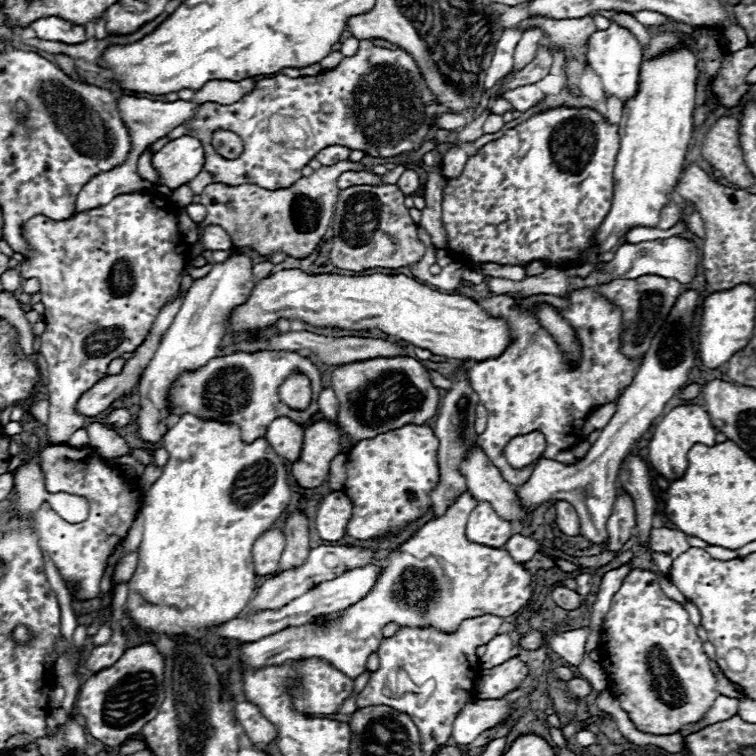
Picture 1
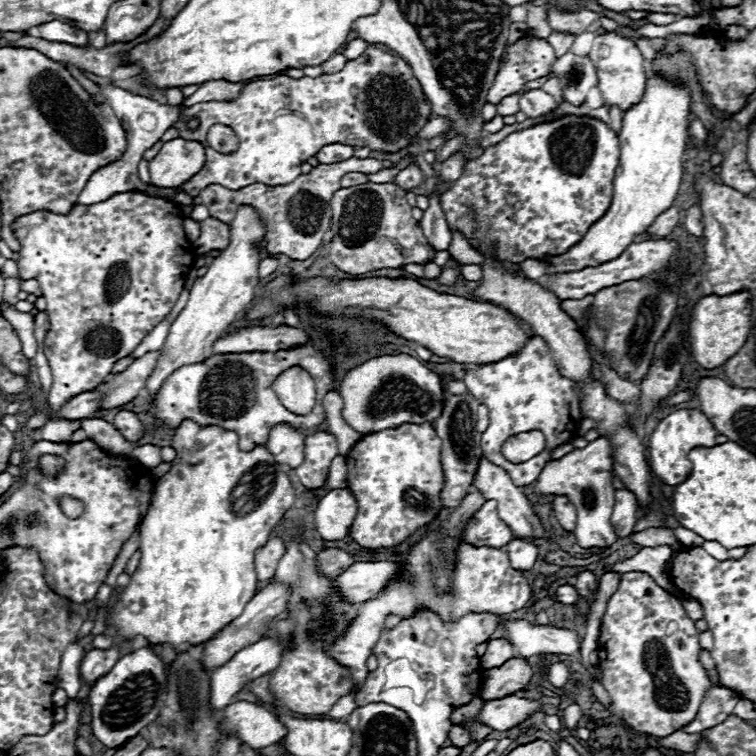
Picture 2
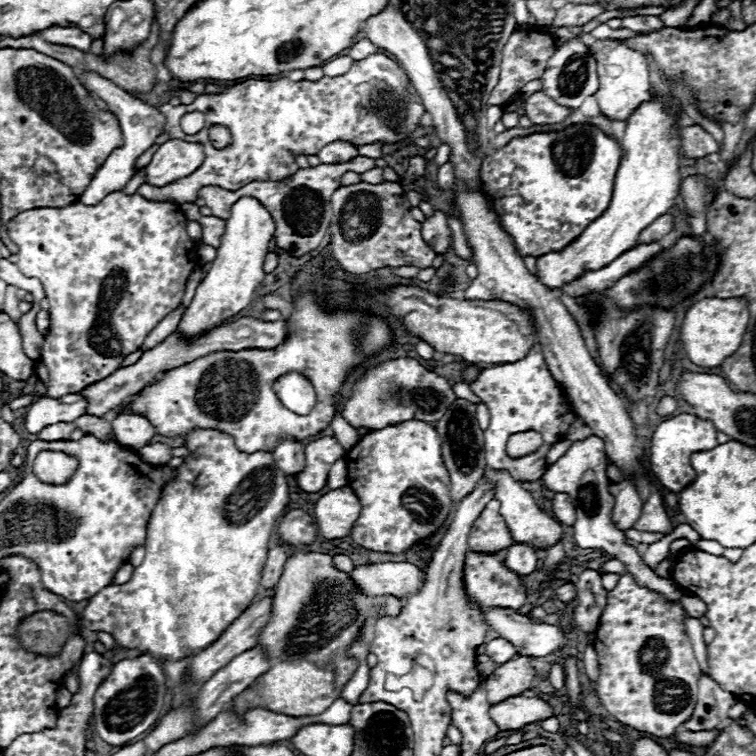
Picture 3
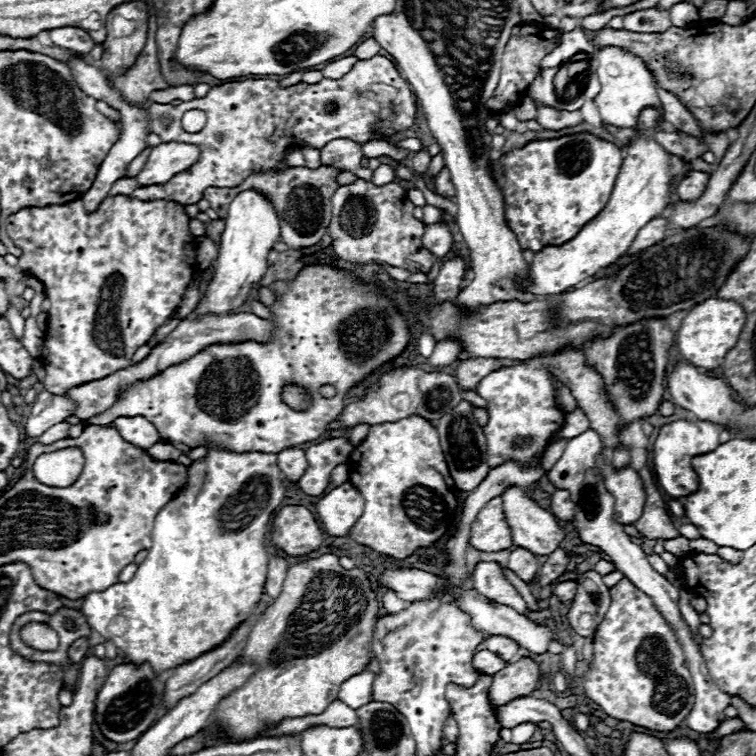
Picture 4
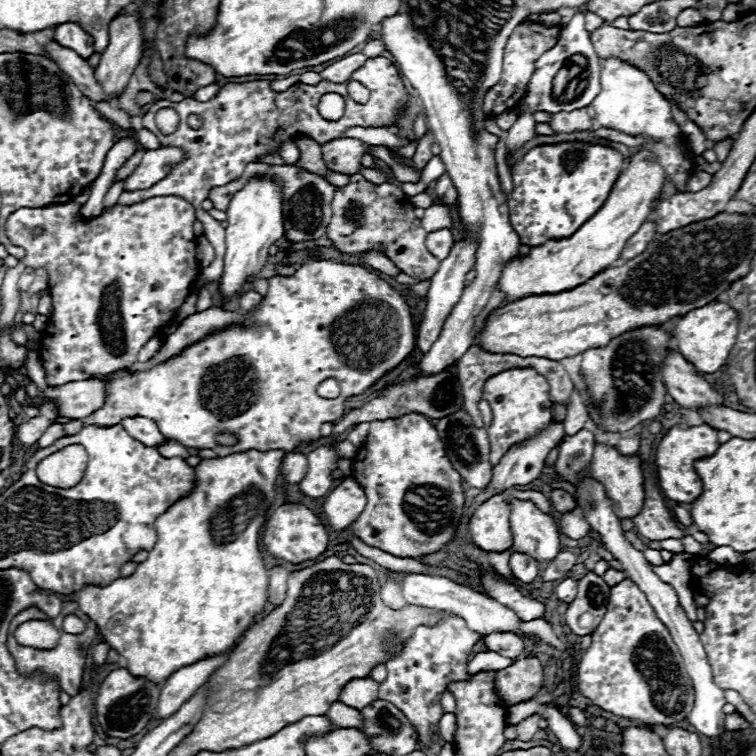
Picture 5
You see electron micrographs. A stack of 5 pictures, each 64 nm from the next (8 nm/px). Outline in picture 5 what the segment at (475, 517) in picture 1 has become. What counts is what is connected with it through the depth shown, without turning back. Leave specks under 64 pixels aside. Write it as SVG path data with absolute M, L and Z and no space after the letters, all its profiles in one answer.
M494 494L480 504L468 524L472 542L486 552L504 552L512 548L510 510L512 506L504 494Z

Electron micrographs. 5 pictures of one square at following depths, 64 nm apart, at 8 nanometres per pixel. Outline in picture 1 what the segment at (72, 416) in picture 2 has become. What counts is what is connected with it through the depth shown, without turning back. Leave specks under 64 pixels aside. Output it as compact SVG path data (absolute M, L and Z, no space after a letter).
M178 298L176 302L172 302L172 304L168 304L168 306L164 306L162 310L160 310L160 314L156 316L156 322L154 322L154 326L152 326L152 332L150 332L150 336L144 340L144 344L136 350L136 356L134 358L130 358L128 362L126 362L126 366L124 366L124 370L122 370L122 374L116 374L116 376L106 376L106 378L102 378L94 388L90 388L88 392L84 392L84 396L80 396L80 400L76 402L76 412L78 414L82 414L82 416L96 416L96 414L100 414L102 410L106 410L118 396L122 396L122 394L126 394L134 384L136 384L136 378L138 378L138 374L144 370L144 366L152 360L152 356L154 356L154 352L156 352L156 348L160 346L160 342L162 342L162 336L164 336L164 332L168 330L168 326L172 324L172 320L174 320L174 316L178 314L178 310L180 310L180 304L182 304L182 300Z

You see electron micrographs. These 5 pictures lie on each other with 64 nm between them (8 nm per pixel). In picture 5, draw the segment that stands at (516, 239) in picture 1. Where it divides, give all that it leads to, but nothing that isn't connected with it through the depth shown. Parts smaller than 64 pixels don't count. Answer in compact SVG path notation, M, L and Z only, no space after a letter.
M560 142L532 148L512 166L514 190L508 196L510 222L522 244L538 246L546 240L572 236L606 202L624 166L620 152L600 144Z

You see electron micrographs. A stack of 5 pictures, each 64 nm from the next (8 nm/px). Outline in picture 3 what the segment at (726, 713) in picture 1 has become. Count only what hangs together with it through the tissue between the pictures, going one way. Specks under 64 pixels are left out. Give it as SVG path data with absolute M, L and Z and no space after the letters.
M702 672L698 680L698 700L692 716L684 722L684 728L690 732L714 730L728 716L726 712L738 702L738 698L730 692L724 692L708 674Z

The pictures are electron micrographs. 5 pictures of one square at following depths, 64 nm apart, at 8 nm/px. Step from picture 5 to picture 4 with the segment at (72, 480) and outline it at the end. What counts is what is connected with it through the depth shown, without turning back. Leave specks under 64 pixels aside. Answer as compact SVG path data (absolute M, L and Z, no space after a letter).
M67 448L40 455L33 465L33 472L43 484L66 488L78 480L84 463L85 458L79 448Z

